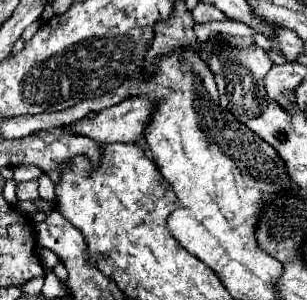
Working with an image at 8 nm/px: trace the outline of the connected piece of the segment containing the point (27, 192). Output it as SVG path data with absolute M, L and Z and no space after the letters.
M32 179L32 181L18 183L18 187L16 187L16 197L18 197L18 201L38 199L38 181Z

